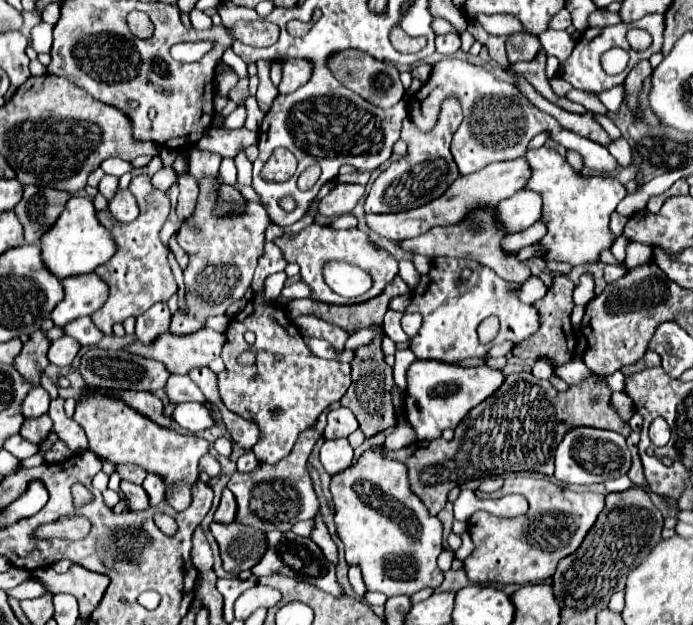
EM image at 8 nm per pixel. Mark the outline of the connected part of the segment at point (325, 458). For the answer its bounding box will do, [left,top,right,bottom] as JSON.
[320,438,354,476]

